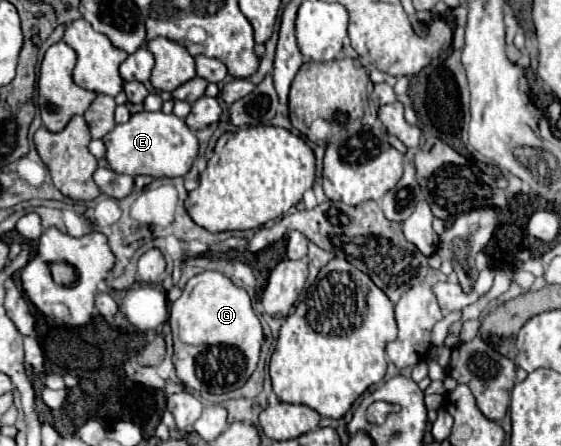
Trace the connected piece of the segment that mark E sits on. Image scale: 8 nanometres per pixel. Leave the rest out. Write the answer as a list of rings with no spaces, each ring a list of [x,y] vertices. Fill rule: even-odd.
[[[164,112],[132,114],[126,124],[116,124],[116,128],[104,136],[104,144],[108,150],[106,160],[110,168],[130,176],[184,176],[198,156],[198,138],[194,132],[186,126],[184,120]]]

